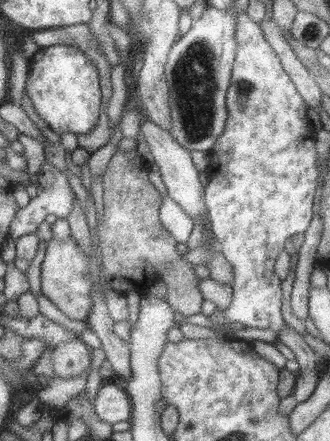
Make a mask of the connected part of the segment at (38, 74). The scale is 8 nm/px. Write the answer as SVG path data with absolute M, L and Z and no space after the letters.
M57 45L41 47L28 60L29 69L27 82L24 91L33 102L33 106L39 117L49 125L49 128L60 137L63 134L73 133L87 135L95 129L100 118L100 104L102 101L102 92L100 87L100 74L97 68L91 63L91 60L75 48L75 46Z

